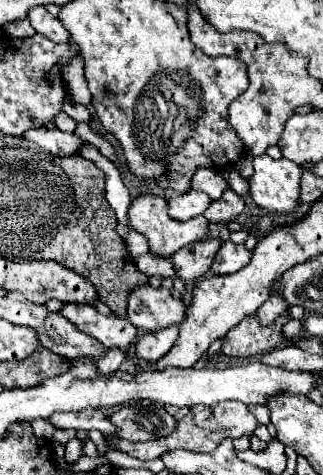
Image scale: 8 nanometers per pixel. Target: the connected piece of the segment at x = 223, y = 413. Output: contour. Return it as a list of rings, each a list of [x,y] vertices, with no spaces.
[[[225,401],[225,403],[217,403],[213,407],[209,405],[195,405],[191,407],[191,411],[179,421],[177,429],[157,441],[149,441],[149,443],[131,443],[125,439],[117,439],[111,441],[109,447],[117,447],[123,453],[137,457],[137,459],[157,459],[167,451],[175,451],[175,449],[187,449],[187,451],[195,451],[195,453],[211,453],[213,449],[217,449],[221,445],[223,439],[237,439],[243,435],[253,435],[257,429],[257,419],[253,417],[253,413],[249,411],[247,405],[241,405],[239,401]]]

